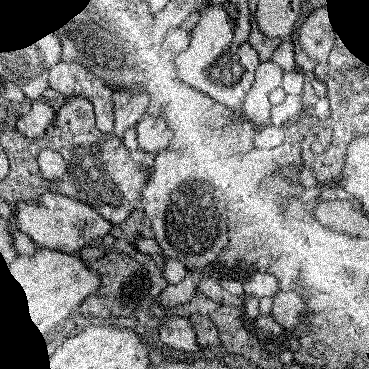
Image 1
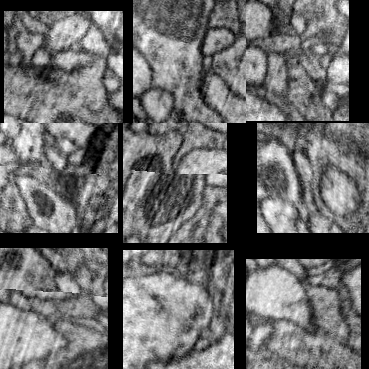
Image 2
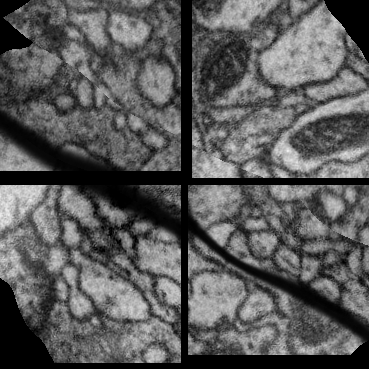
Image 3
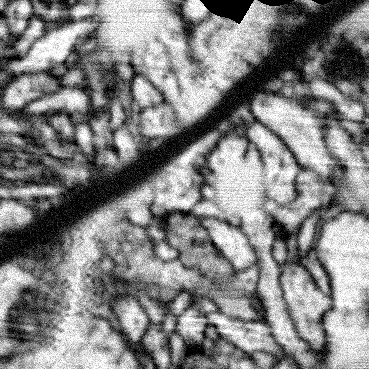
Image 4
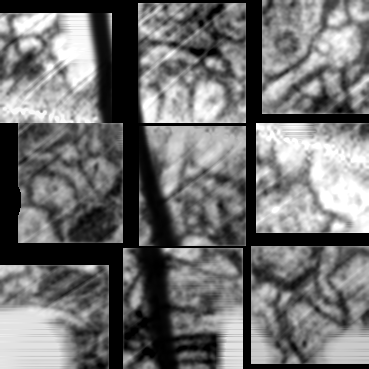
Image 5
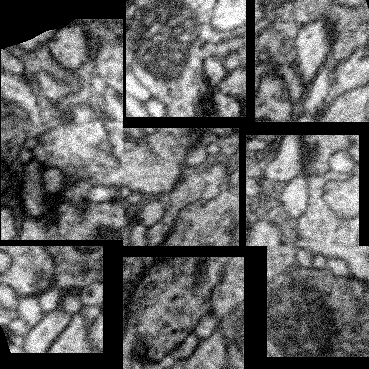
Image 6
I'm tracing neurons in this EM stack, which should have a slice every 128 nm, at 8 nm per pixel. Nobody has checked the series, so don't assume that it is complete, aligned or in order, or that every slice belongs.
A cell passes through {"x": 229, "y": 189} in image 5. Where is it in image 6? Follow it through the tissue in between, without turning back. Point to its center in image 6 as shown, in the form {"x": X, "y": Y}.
{"x": 196, "y": 157}

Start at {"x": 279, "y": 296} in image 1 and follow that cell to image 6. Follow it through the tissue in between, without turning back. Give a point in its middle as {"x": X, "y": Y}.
{"x": 0, "y": 263}

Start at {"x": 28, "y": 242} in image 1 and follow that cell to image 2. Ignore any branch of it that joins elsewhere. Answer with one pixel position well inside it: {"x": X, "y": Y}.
{"x": 20, "y": 301}

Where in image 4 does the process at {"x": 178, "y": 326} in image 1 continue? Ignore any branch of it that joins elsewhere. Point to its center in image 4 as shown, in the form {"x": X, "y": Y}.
{"x": 134, "y": 319}

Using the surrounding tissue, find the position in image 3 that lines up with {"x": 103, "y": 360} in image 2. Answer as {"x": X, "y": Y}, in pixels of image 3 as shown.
{"x": 208, "y": 94}

